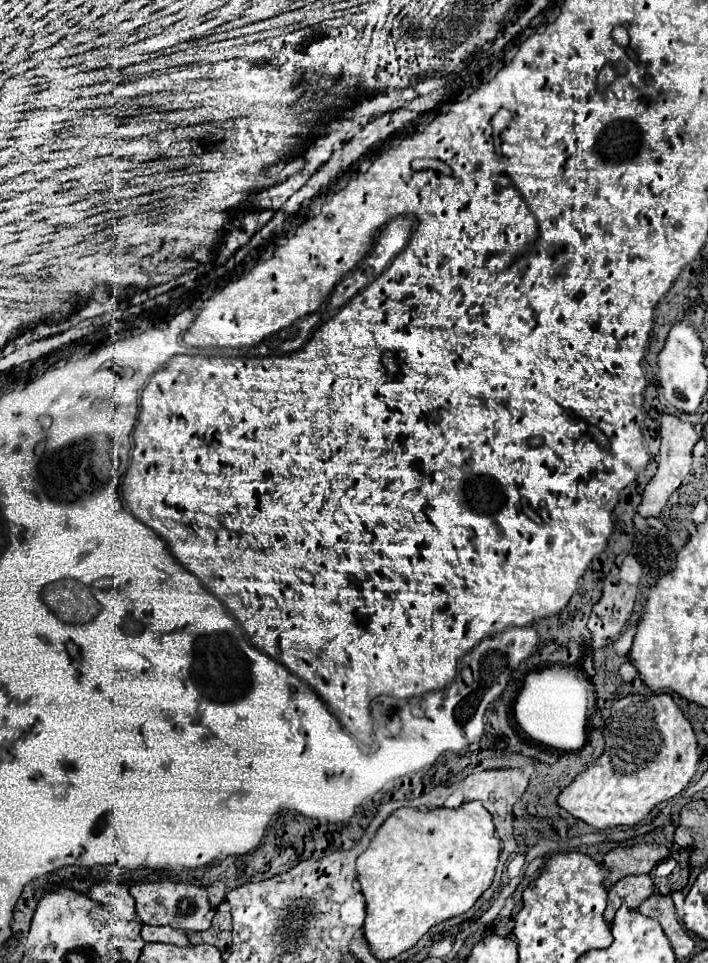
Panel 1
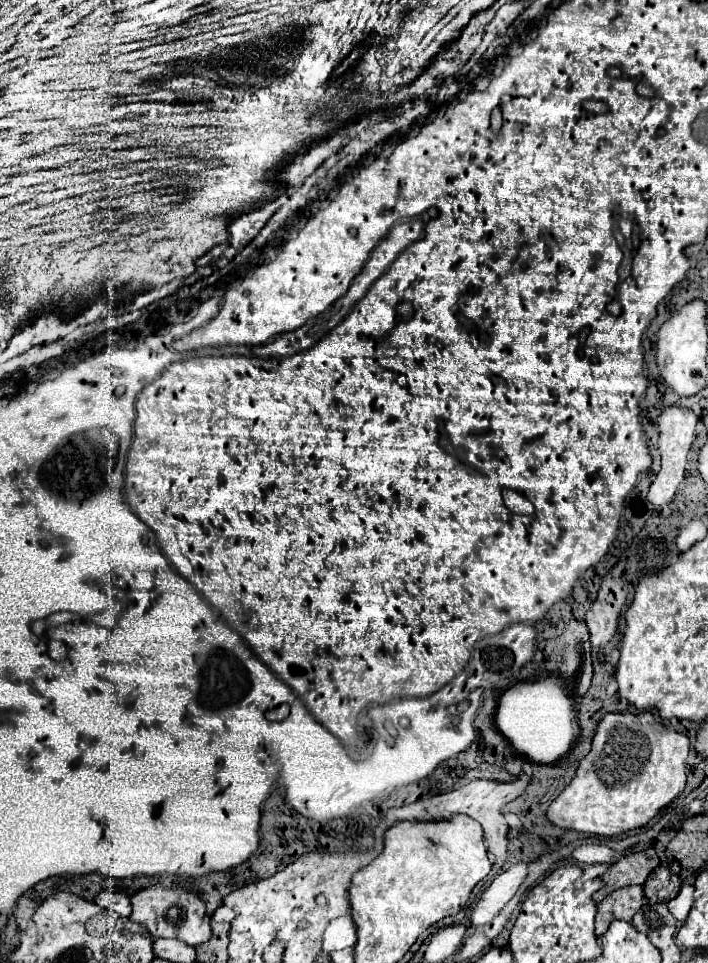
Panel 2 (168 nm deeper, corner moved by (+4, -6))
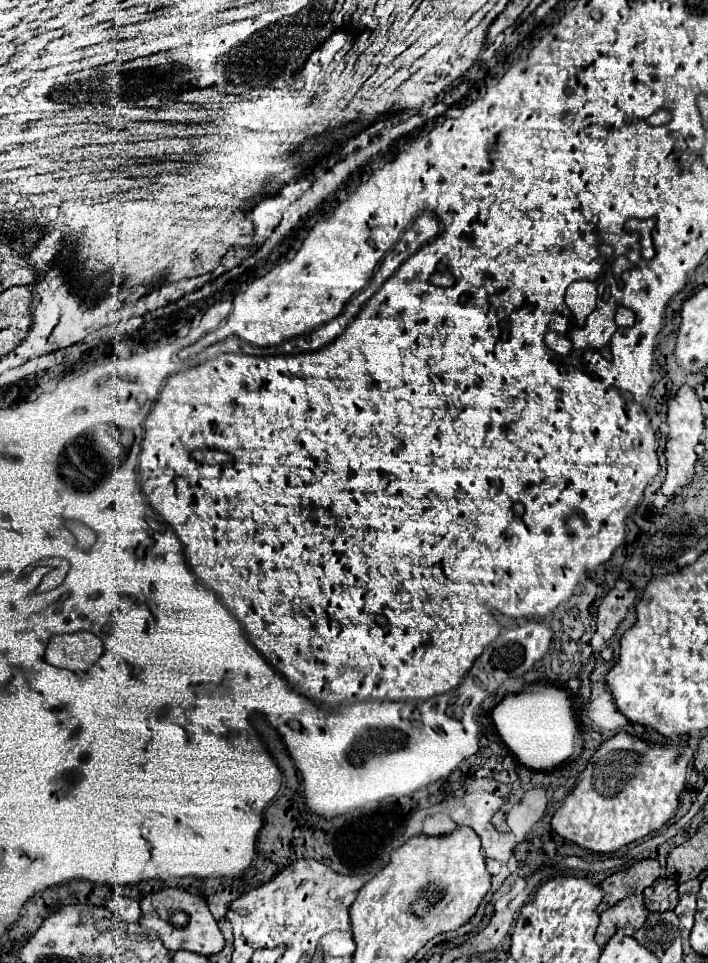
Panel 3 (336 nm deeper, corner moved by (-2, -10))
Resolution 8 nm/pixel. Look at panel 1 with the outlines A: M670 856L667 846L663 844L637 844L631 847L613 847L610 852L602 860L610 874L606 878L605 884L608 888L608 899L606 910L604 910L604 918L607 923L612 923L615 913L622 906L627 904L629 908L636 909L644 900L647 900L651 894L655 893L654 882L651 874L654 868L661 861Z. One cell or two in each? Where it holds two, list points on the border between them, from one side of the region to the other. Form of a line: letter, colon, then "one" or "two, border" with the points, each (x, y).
A: two, border (650, 875), (647, 873), (631, 873), (618, 879), (608, 888)

